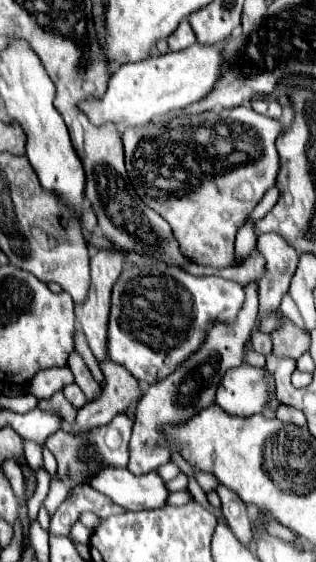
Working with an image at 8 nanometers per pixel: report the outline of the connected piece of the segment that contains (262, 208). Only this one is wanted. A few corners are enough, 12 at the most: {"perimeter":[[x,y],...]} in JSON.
{"perimeter":[[271,187],[249,213],[247,221],[263,219],[279,199],[277,187]]}

